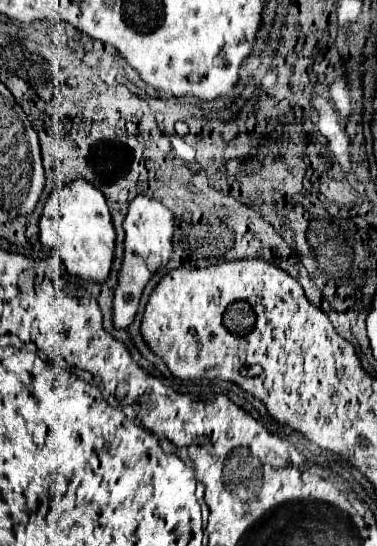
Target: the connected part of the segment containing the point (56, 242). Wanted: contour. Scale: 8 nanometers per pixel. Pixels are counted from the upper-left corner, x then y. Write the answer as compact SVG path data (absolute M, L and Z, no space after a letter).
M78 178L68 184L62 184L60 188L54 186L42 206L38 228L40 228L38 232L40 242L48 248L58 248L70 274L96 282L108 278L112 256L114 256L116 232L112 226L112 218L104 194L88 180Z

